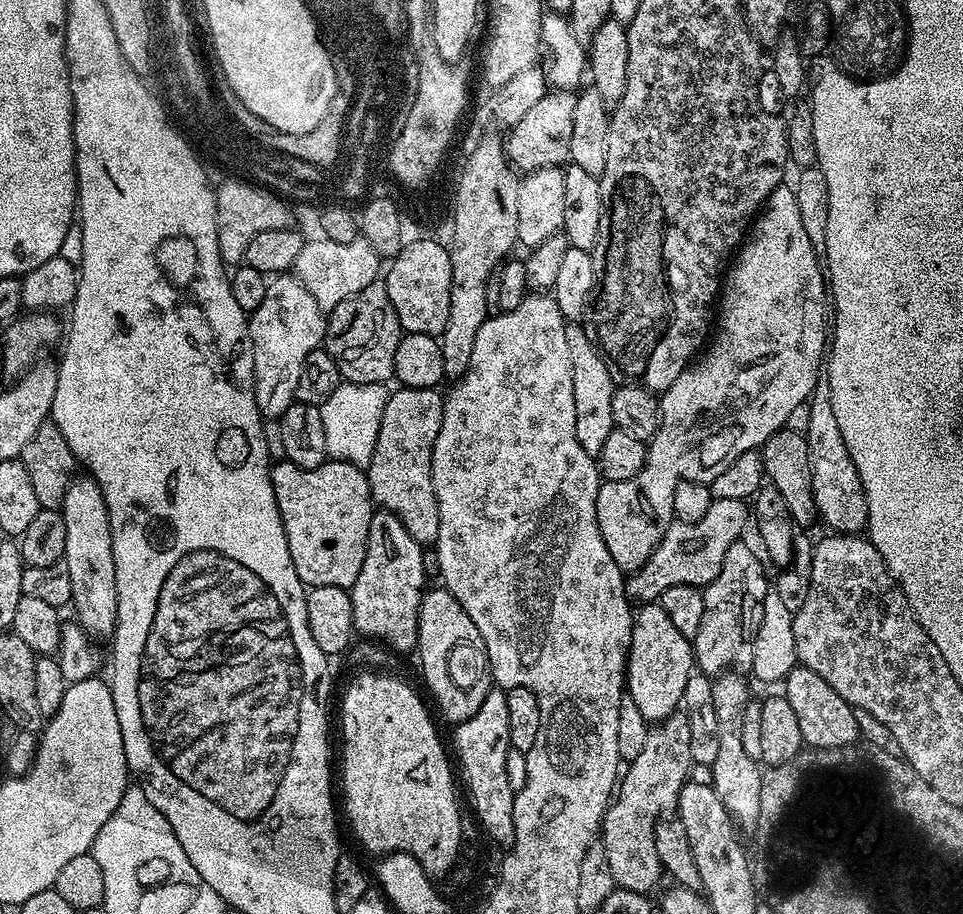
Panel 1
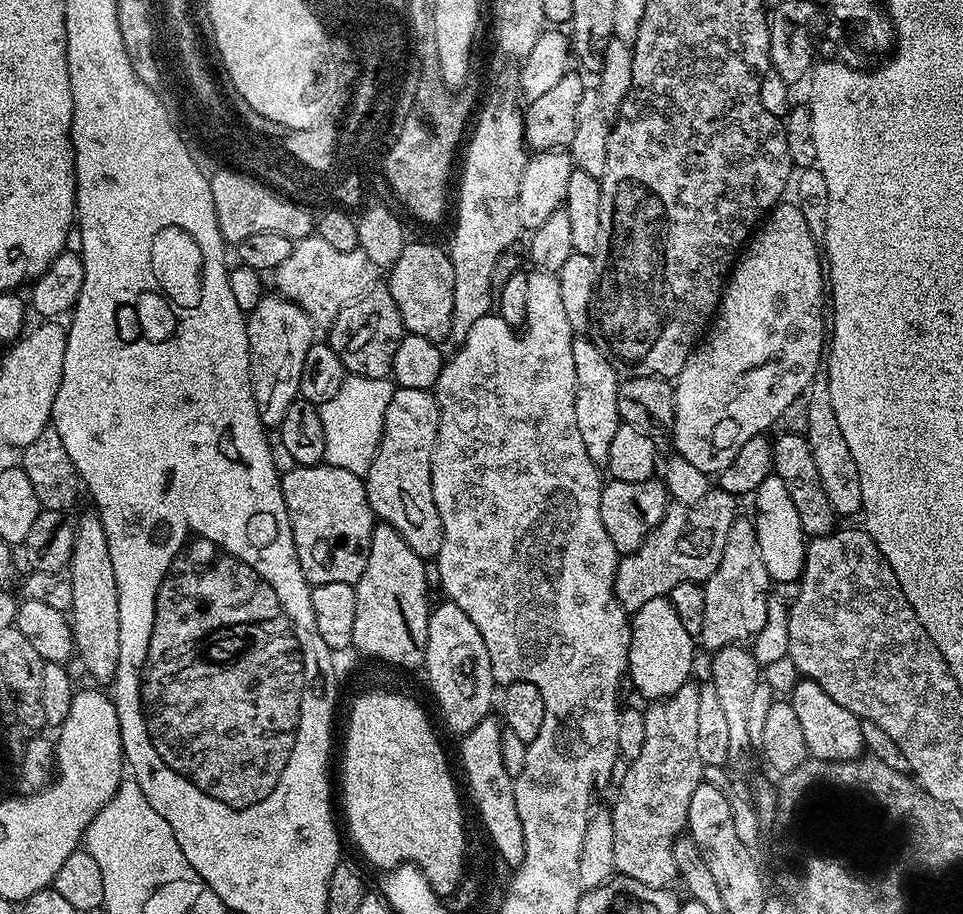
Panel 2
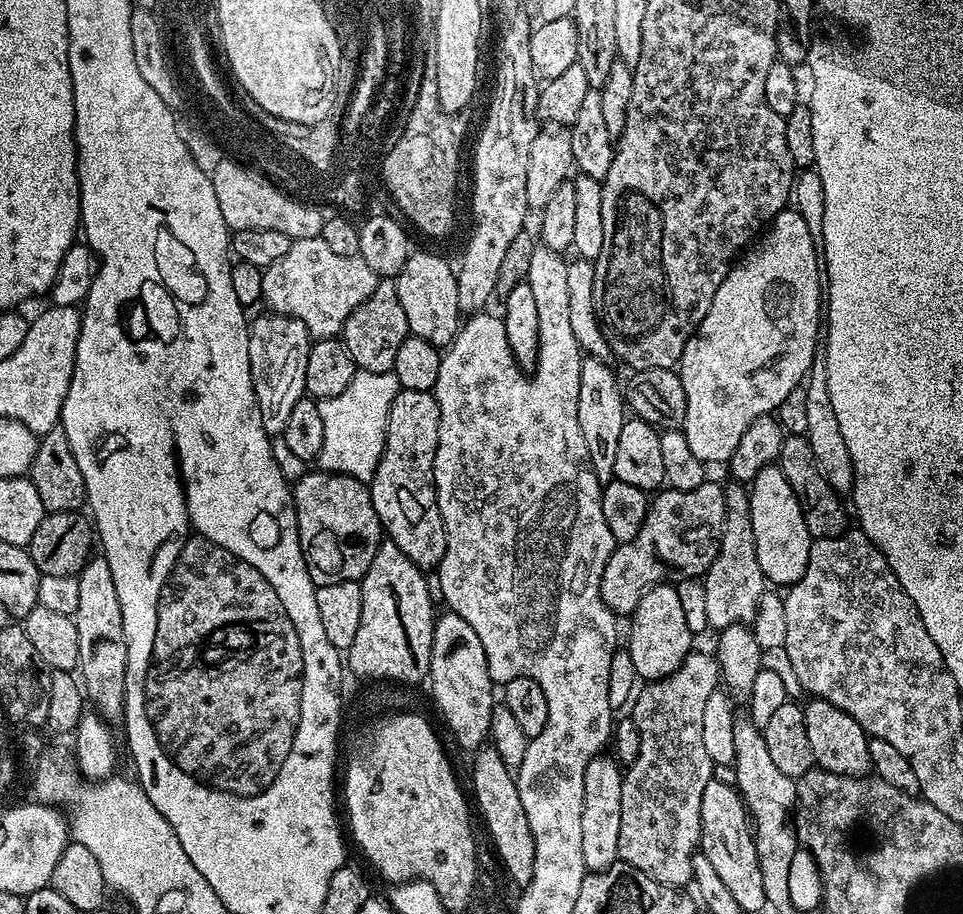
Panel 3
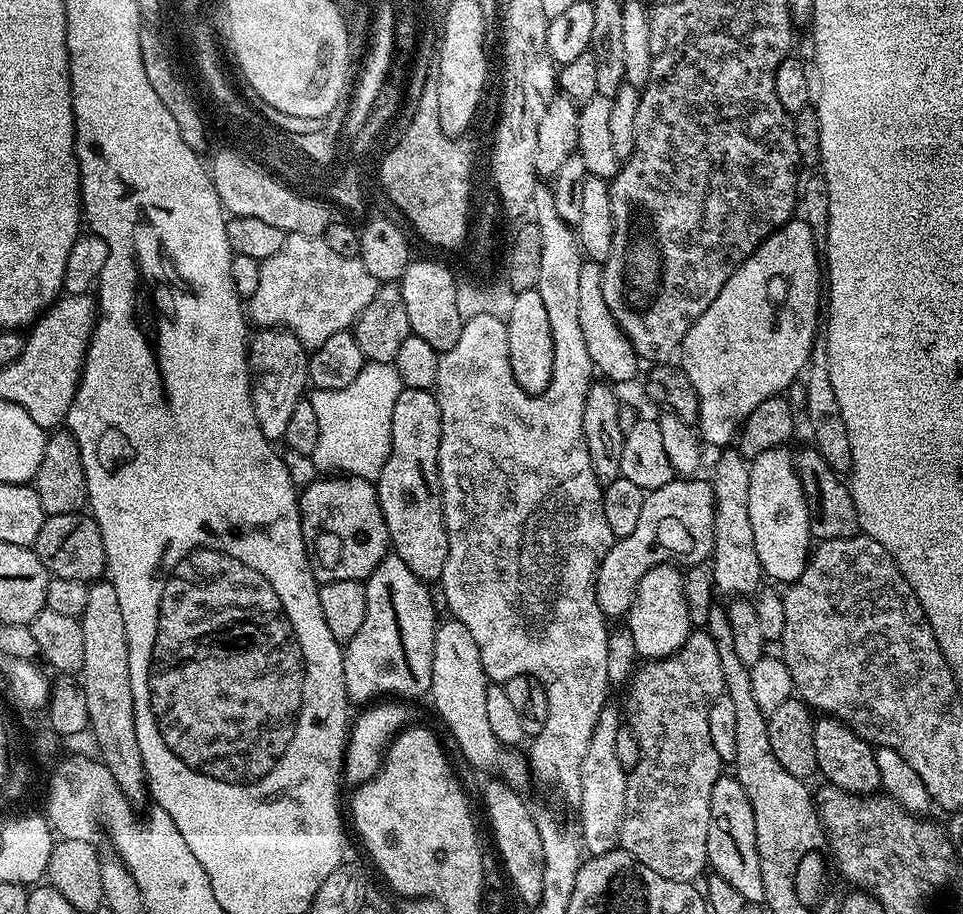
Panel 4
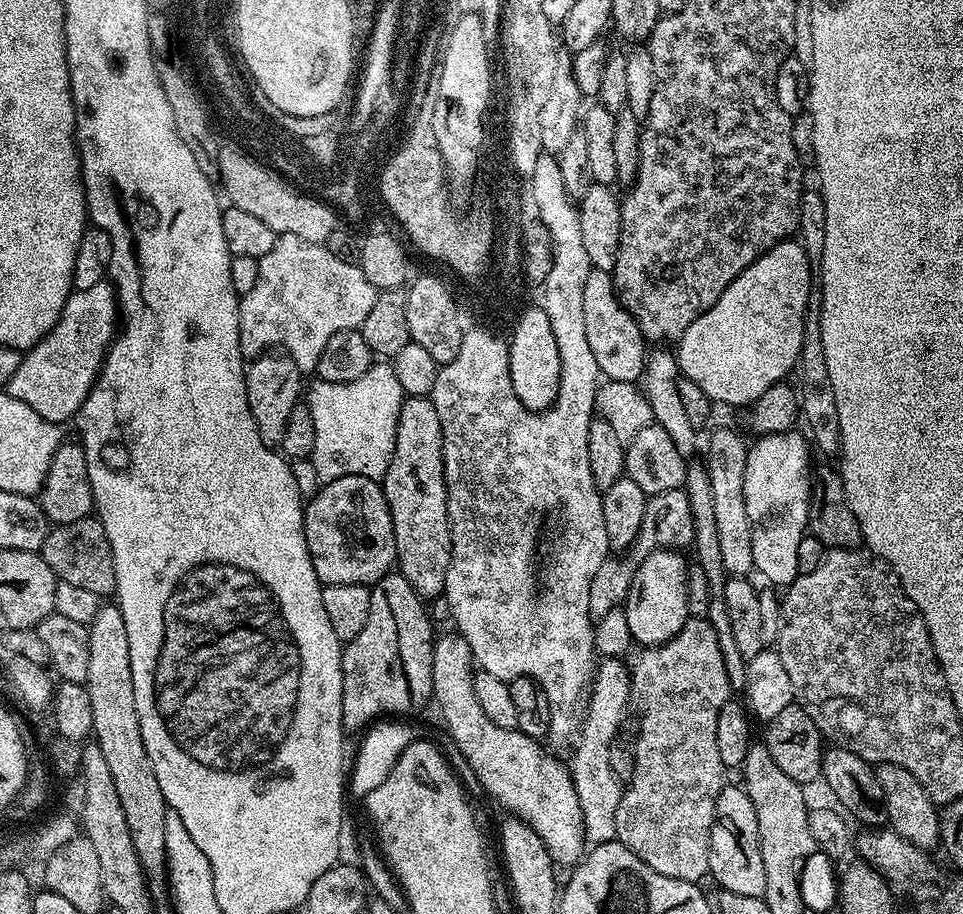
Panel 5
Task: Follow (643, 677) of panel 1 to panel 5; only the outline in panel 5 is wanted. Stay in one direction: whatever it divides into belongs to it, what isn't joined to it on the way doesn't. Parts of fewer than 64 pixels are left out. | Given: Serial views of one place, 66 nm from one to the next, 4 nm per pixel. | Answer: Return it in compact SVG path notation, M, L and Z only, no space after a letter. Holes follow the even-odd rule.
M661 550L652 552L645 560L637 563L636 575L632 577L632 588L628 591L628 599L622 605L626 626L630 626L630 634L637 645L664 644L670 638L674 638L674 634L678 634L678 630L682 630L684 623L690 619L686 602L686 582L690 564L680 556L683 555L676 550Z

